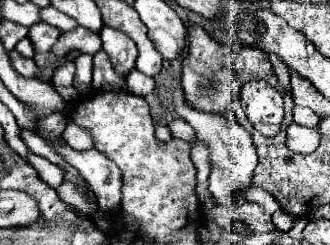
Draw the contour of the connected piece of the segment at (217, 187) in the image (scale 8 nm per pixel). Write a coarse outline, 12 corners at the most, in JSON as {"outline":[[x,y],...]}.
{"outline":[[172,81],[180,119],[210,149],[210,193],[244,203],[258,165],[250,133],[220,113],[202,113]]}

